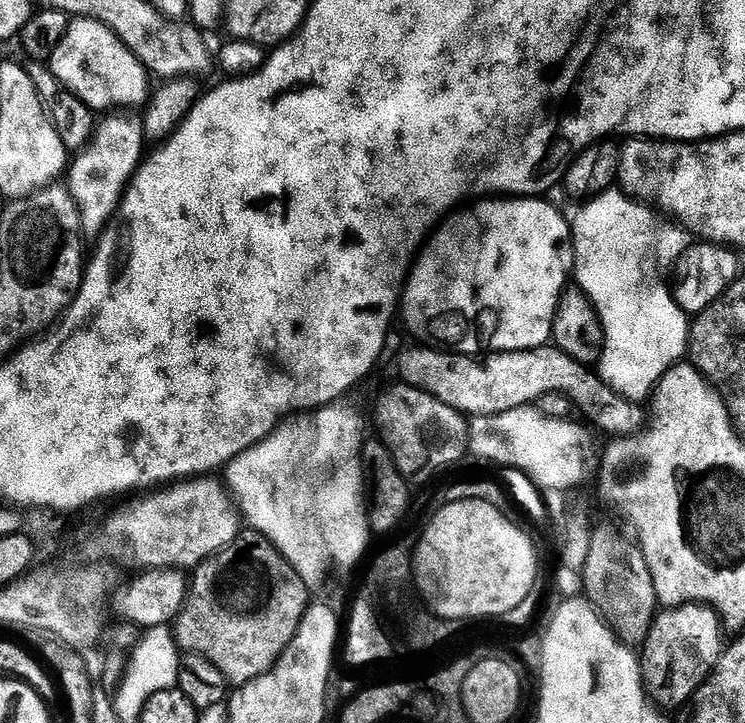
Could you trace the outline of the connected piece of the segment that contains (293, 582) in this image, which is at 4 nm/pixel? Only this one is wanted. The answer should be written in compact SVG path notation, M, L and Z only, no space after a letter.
M244 530L232 544L196 565L190 576L184 604L176 614L174 637L179 651L201 656L224 676L229 685L248 684L266 674L290 646L310 603L310 589L290 562L263 534Z

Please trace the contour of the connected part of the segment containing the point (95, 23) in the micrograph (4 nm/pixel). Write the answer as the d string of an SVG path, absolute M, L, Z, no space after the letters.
M76 18L69 23L66 34L52 51L50 71L67 91L93 110L112 110L115 104L128 110L131 104L143 105L150 96L149 71L115 33L98 20Z

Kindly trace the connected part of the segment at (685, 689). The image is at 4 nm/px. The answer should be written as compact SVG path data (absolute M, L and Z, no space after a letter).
M678 604L657 611L642 641L644 686L649 697L660 706L689 703L718 666L726 647L724 635L720 613L707 604Z

